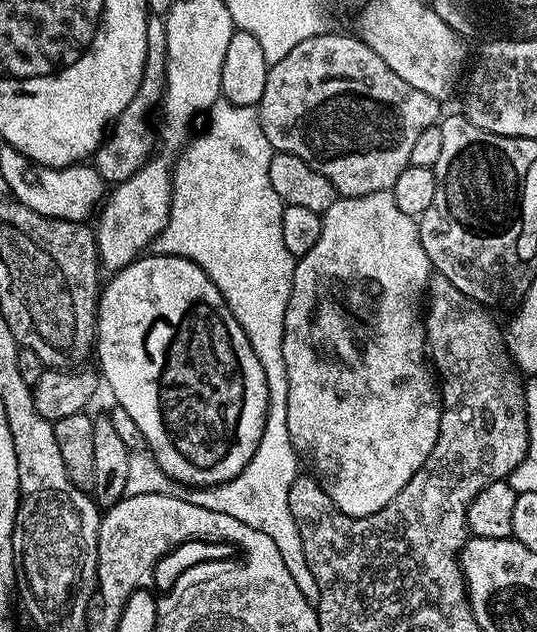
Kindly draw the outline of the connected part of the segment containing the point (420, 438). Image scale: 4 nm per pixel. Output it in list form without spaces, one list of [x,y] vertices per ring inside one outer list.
[[[388,191],[338,198],[322,215],[319,242],[315,242],[315,246],[297,260],[293,271],[291,298],[287,302],[283,330],[283,362],[287,362],[287,430],[291,430],[291,442],[298,453],[305,455],[306,452],[313,459],[312,471],[319,477],[321,487],[333,499],[337,509],[343,514],[354,516],[356,520],[386,508],[401,493],[403,486],[411,482],[411,478],[421,469],[423,462],[427,462],[439,438],[441,397],[434,373],[428,367],[396,368],[395,365],[389,364],[389,360],[405,364],[413,352],[413,332],[409,328],[401,328],[401,324],[409,324],[416,318],[417,307],[423,304],[423,293],[427,288],[430,270],[431,265],[423,250],[418,221],[403,214],[403,210],[395,206],[392,191]]]

